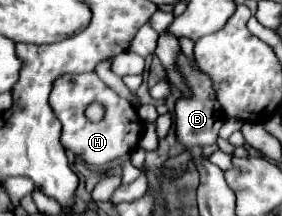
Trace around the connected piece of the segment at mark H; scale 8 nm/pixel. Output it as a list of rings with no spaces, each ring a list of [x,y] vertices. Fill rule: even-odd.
[[[77,74],[57,78],[49,96],[49,104],[59,122],[63,124],[61,144],[69,148],[75,156],[81,156],[91,166],[103,166],[111,164],[113,160],[125,158],[137,148],[139,138],[143,134],[145,124],[139,120],[135,106],[129,104],[127,100],[121,100],[113,90],[109,90],[109,86],[103,84],[97,74]],[[89,102],[101,102],[107,108],[101,122],[91,122],[85,118],[85,108]]]

